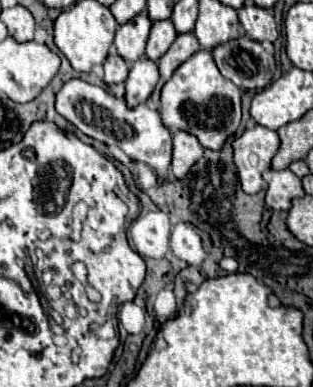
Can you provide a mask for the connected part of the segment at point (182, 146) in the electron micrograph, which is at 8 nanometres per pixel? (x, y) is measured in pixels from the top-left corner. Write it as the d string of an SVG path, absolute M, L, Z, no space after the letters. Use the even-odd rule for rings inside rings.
M185 131L173 133L173 163L171 163L173 177L183 179L193 167L193 163L201 159L201 155L203 155L203 147L195 135L189 135Z

